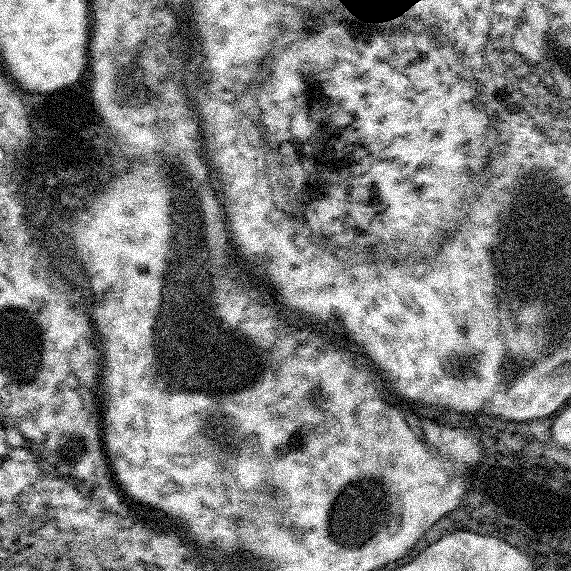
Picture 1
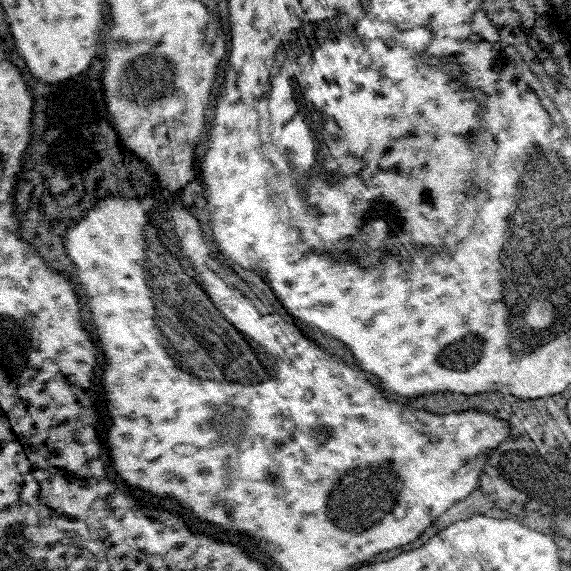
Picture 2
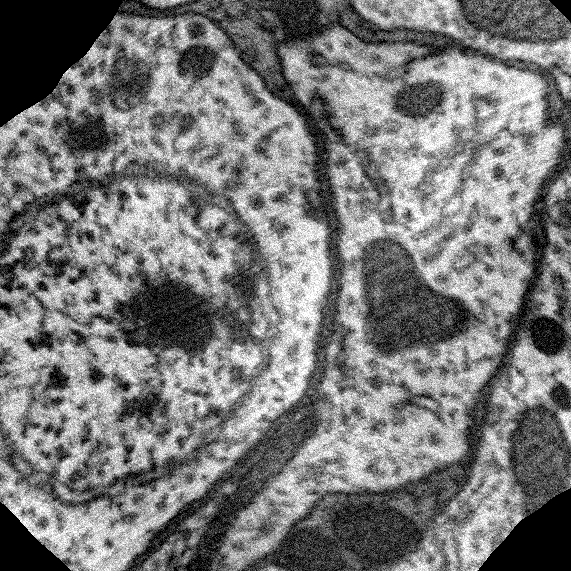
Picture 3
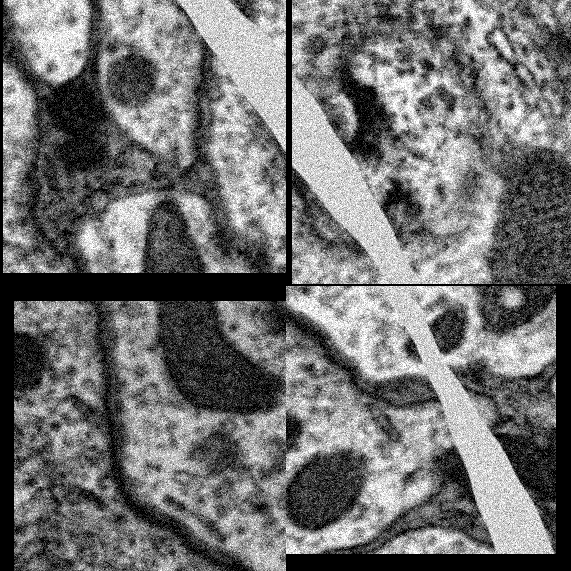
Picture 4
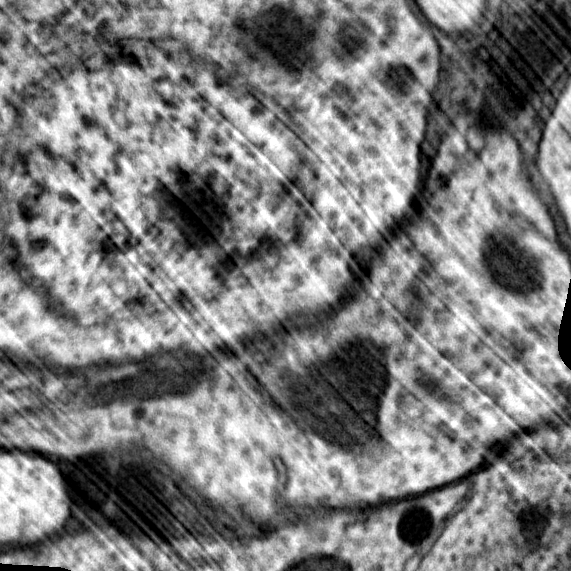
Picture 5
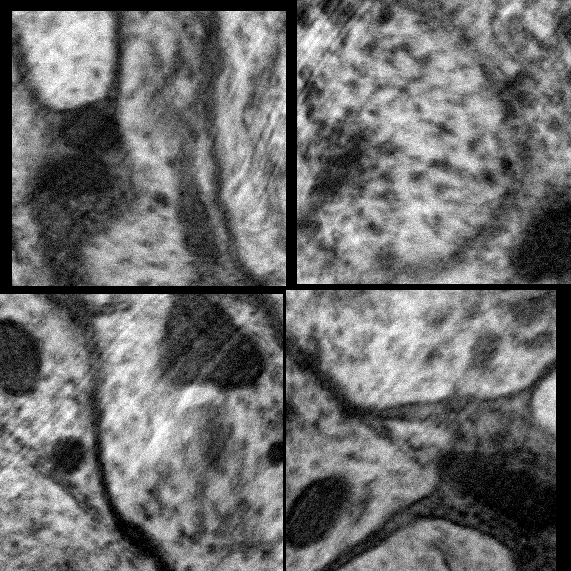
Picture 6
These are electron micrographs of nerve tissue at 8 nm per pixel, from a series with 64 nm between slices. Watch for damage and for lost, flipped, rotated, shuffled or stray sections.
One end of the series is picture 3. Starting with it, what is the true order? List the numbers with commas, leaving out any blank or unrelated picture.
3, 5, 6, 1, 2, 4

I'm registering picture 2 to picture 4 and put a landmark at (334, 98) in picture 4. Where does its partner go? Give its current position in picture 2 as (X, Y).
(291, 123)

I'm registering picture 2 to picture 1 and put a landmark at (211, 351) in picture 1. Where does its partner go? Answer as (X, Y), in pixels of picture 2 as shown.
(222, 347)

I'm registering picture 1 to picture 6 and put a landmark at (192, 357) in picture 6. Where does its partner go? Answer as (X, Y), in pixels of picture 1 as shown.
(176, 369)

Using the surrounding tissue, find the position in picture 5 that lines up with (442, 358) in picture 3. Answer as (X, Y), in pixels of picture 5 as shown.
(329, 463)

